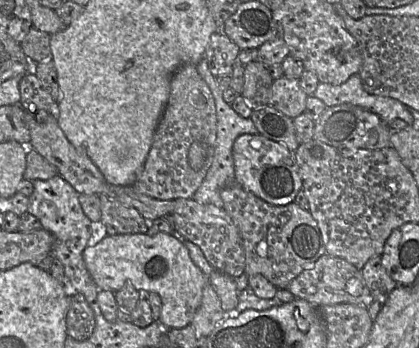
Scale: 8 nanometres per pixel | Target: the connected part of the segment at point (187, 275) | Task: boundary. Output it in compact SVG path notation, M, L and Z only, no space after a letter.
M156 233L106 236L83 251L83 260L92 280L100 290L116 292L126 286L157 293L162 301L159 317L167 329L183 328L200 306L208 277L193 263L185 245L171 234Z

